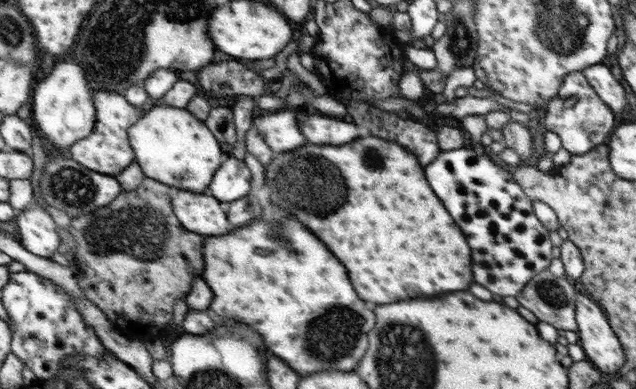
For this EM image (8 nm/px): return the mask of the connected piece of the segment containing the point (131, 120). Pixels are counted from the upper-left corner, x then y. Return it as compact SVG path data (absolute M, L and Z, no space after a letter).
M116 92L95 93L94 104L97 105L98 110L96 126L98 132L93 131L86 140L80 140L76 146L72 146L72 154L80 164L88 166L90 170L116 176L126 170L126 166L129 167L137 158L129 140L129 130L142 118L145 111L142 108L136 108L134 104L130 104L125 95Z

